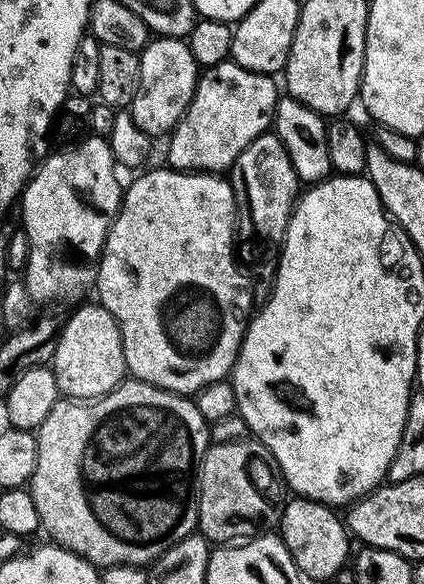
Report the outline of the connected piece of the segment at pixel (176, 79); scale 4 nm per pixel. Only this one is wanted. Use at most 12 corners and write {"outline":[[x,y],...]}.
{"outline":[[189,42],[141,51],[133,126],[169,136],[198,92]]}

